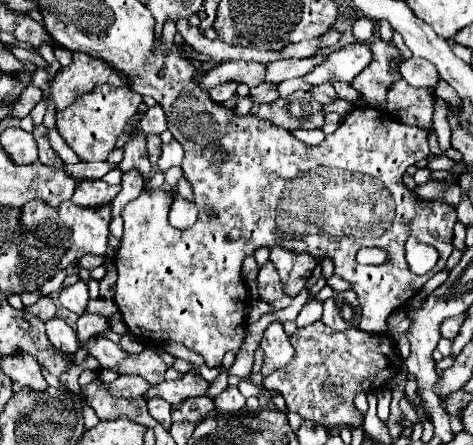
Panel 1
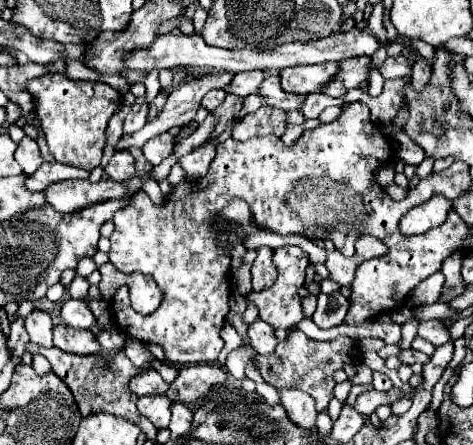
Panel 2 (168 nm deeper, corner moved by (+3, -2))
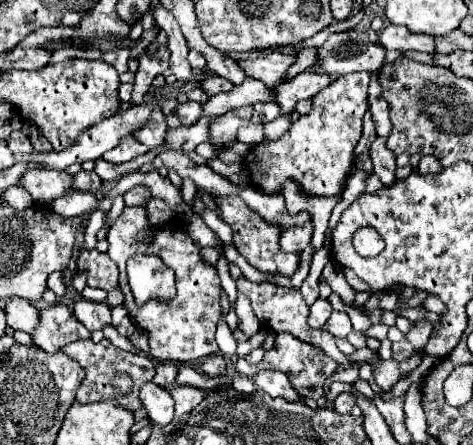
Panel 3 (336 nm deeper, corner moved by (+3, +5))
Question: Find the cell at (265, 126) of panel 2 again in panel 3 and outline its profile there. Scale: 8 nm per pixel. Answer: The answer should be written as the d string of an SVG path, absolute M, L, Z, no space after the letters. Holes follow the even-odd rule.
M243 106L235 108L223 116L219 116L211 126L211 142L213 144L227 144L237 136L237 130L241 126L249 126L253 116L253 106Z

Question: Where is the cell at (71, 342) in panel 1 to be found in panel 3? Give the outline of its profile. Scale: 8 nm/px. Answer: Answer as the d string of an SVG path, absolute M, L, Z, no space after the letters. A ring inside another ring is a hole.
M15 296L5 306L5 310L7 310L7 324L13 330L23 330L23 332L31 334L33 328L37 328L39 310L33 304L29 304L29 300L21 300Z

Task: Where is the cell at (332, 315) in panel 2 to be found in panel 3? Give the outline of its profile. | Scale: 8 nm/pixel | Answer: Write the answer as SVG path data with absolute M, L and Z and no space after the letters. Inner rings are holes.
M319 298L319 300L317 300L313 306L311 306L311 314L309 314L309 326L313 326L313 328L321 328L321 326L323 326L323 324L329 320L331 312L333 312L331 302L329 302L329 300Z

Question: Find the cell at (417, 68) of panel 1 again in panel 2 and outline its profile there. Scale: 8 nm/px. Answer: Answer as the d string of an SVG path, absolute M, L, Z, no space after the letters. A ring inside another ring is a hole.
M399 55L399 57L387 57L379 65L379 73L385 79L399 79L399 77L411 75L411 65L409 65L409 61L403 55Z

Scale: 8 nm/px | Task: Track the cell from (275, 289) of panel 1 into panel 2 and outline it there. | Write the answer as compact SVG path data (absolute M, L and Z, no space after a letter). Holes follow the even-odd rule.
M259 247L257 249L257 257L255 257L253 267L251 267L253 291L263 291L263 289L267 289L275 283L277 267L273 265L271 257L273 257L273 249L269 249L269 247Z

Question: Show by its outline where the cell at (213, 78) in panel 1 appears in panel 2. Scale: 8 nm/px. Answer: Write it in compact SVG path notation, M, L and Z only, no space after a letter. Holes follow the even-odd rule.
M221 71L221 73L213 73L213 75L203 75L203 77L199 77L199 79L193 79L193 81L189 81L189 83L183 83L181 87L173 89L173 91L169 93L167 103L165 103L165 107L161 109L161 113L159 113L155 119L149 119L141 131L135 131L135 133L131 133L131 135L123 133L121 139L115 143L113 149L115 149L115 151L127 151L127 149L131 149L131 147L143 147L151 137L157 137L157 135L169 131L171 127L183 127L183 125L187 125L191 119L195 119L195 113L197 113L197 109L199 109L199 105L201 105L203 95L205 95L207 91L211 91L211 89L223 89L225 85L229 85L231 77L233 77L233 75L229 75L229 71Z

